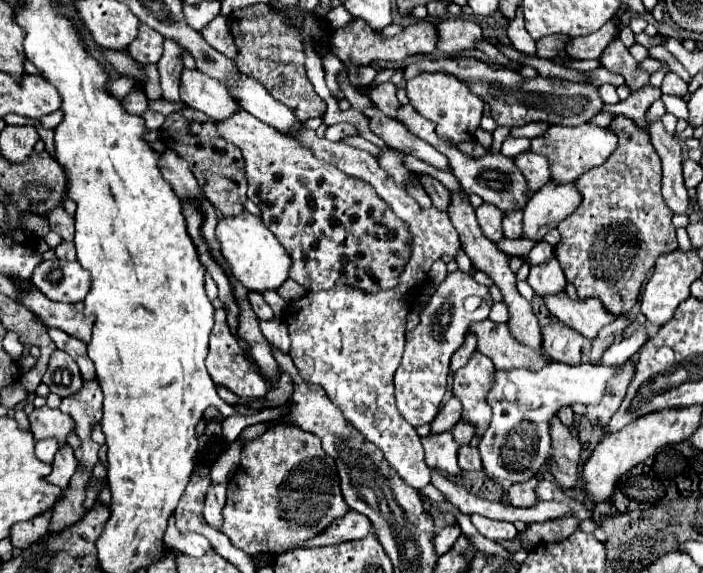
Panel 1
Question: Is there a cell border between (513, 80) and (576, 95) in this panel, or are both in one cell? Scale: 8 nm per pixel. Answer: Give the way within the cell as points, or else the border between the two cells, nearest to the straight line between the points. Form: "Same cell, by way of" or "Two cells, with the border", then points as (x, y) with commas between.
Same cell, by way of (534, 98)

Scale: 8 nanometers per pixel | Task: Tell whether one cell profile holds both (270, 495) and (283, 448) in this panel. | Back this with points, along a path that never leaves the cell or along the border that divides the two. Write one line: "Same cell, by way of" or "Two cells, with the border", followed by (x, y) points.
Same cell, by way of (267, 468)

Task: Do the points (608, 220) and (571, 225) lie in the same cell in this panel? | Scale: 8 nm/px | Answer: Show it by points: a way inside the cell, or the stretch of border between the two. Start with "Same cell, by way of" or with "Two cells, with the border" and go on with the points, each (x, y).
Same cell, by way of (590, 226)

